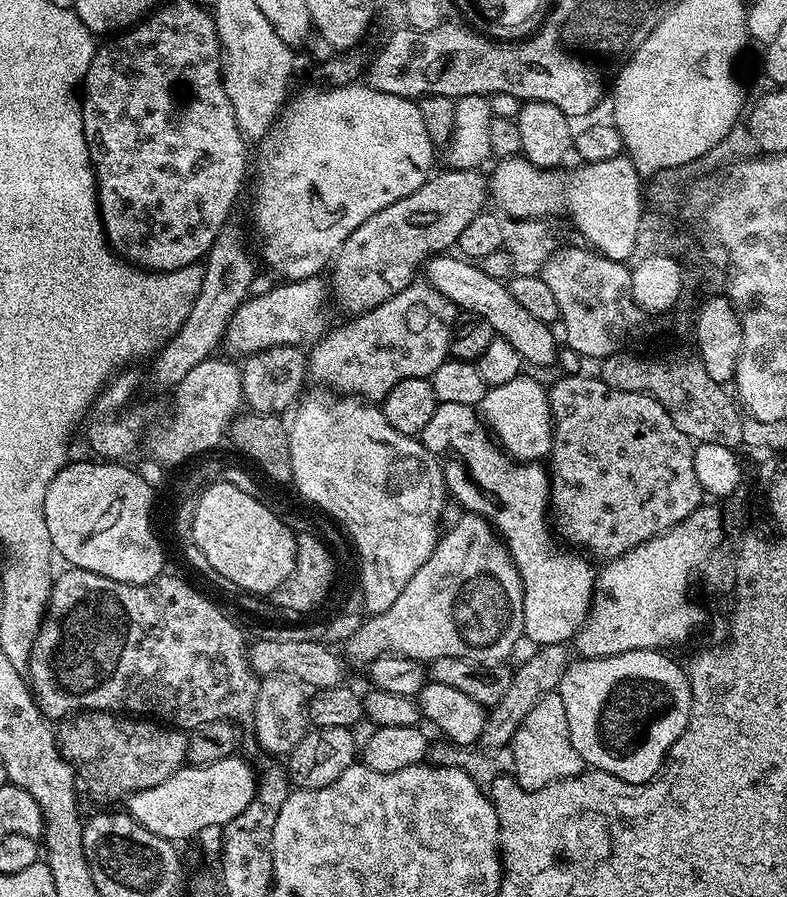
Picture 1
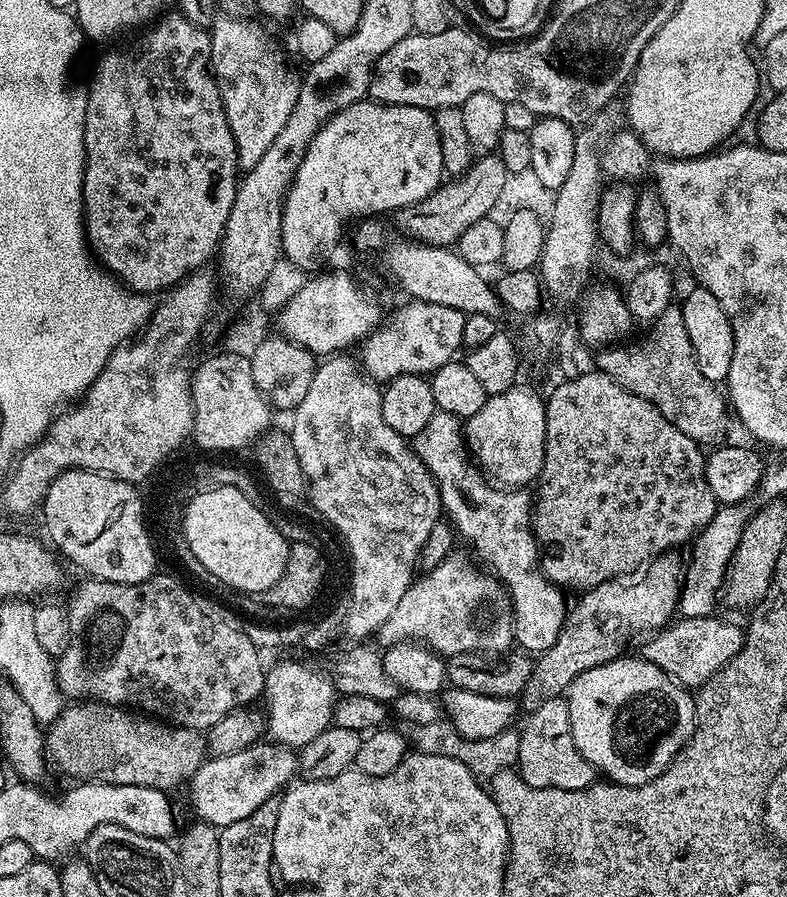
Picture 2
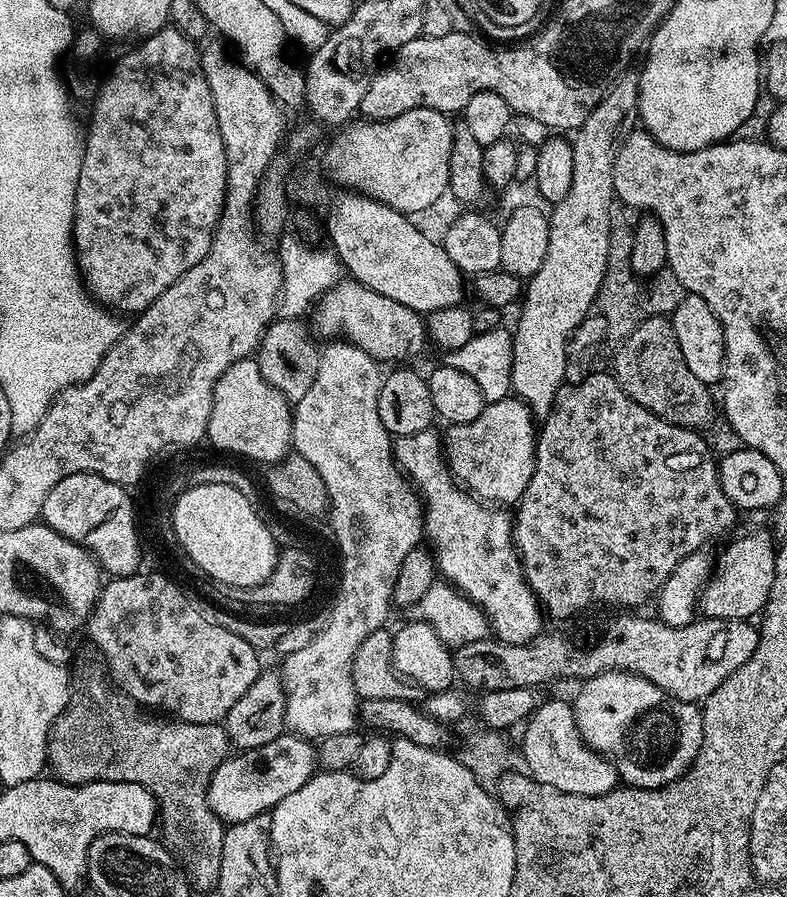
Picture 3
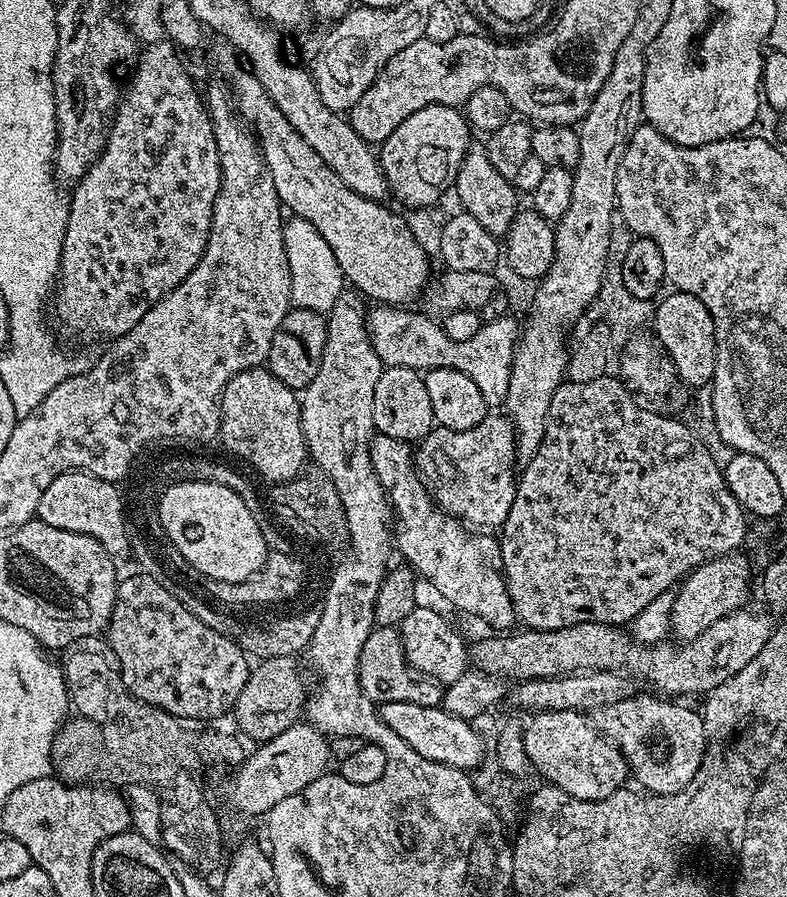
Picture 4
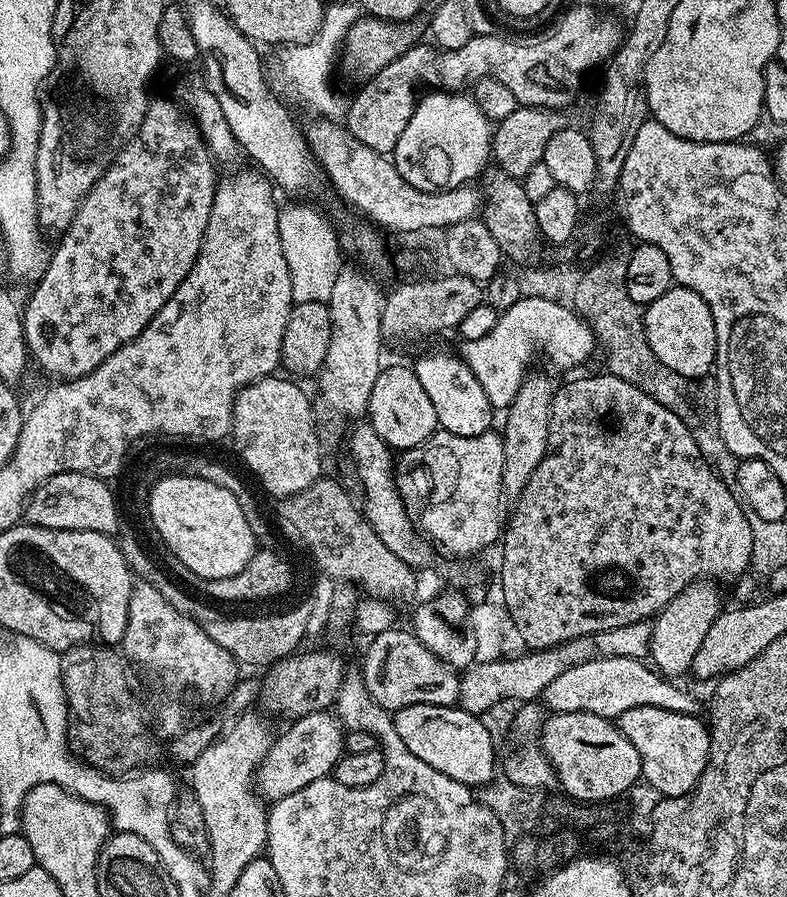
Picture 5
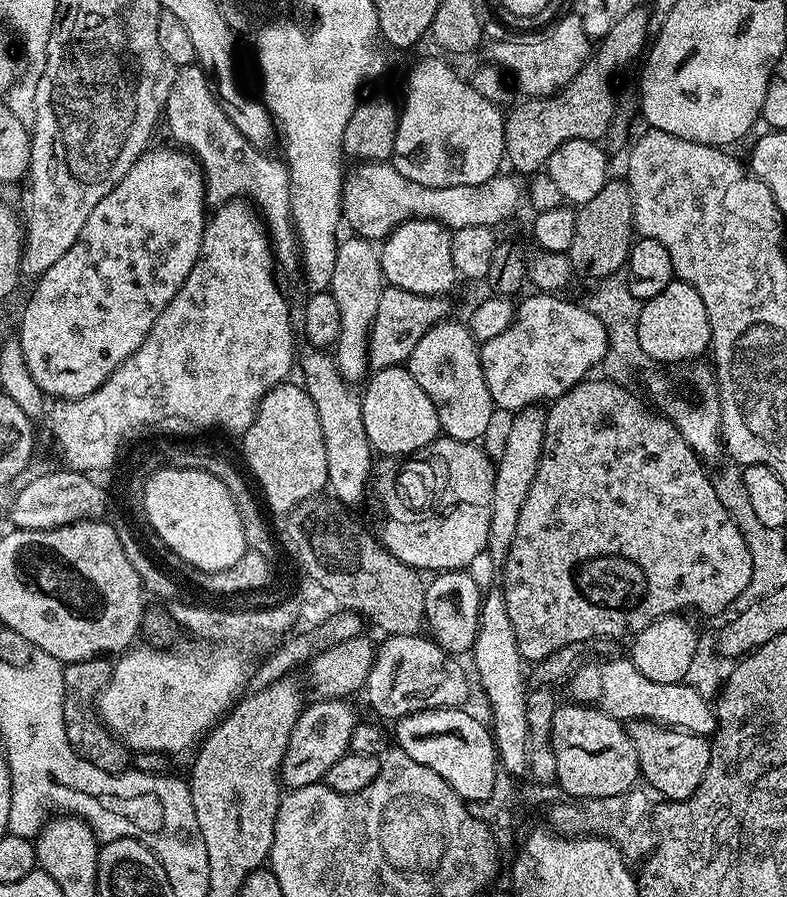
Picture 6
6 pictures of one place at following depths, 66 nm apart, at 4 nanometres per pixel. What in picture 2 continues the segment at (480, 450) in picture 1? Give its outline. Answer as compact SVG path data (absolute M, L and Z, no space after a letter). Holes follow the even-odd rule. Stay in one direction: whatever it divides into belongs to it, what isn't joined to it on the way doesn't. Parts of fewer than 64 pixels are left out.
M438 410L430 418L430 422L426 422L426 426L422 426L422 430L418 430L418 434L411 437L410 443L416 451L416 457L436 479L443 515L452 519L457 534L472 547L471 555L504 585L512 602L512 635L515 643L528 654L550 650L550 646L554 646L558 634L564 629L565 593L557 585L550 583L540 570L536 537L532 535L533 497L529 493L527 496L527 491L509 490L486 479L484 473L470 459L459 416Z

